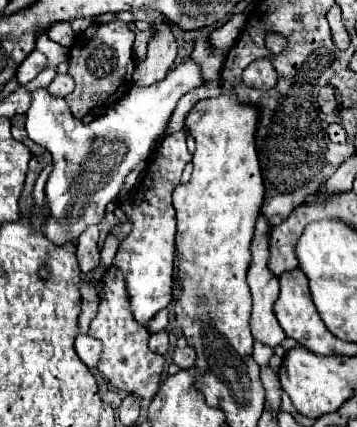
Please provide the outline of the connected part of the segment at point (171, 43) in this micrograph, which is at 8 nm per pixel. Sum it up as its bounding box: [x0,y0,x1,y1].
[133,21,176,87]

